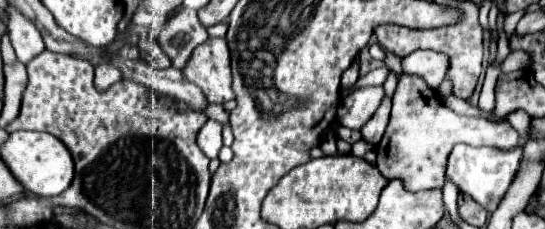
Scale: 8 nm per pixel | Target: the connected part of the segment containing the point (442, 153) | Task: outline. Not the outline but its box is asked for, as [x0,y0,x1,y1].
[376,73,520,191]

